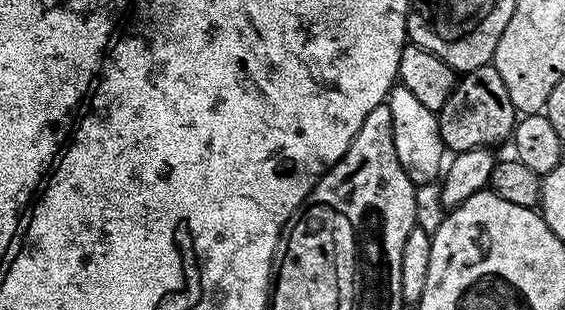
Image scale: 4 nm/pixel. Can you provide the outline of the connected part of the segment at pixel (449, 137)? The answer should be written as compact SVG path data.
M493 64L465 72L456 82L446 104L437 114L439 135L445 148L452 153L472 148L494 147L494 144L511 136L518 121L518 112L510 100L506 85Z

